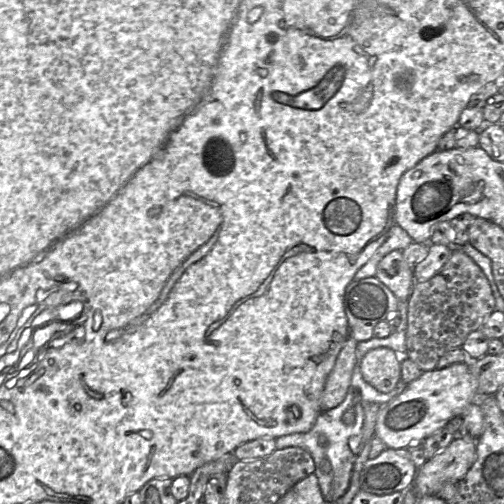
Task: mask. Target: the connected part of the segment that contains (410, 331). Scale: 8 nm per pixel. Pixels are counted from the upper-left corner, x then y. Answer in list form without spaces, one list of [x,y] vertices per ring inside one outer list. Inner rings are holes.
[[[461,248],[453,249],[448,261],[435,276],[424,282],[416,282],[407,301],[406,356],[423,371],[436,369],[445,353],[461,347],[467,336],[480,329],[495,311],[495,300],[485,274]]]

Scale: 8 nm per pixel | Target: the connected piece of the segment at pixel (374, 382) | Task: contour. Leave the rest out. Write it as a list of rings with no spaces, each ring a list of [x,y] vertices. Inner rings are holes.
[[[379,347],[368,351],[360,362],[363,379],[379,392],[392,391],[401,381],[400,355]]]

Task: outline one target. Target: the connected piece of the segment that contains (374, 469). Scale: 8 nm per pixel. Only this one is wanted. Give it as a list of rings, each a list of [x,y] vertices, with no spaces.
[[[408,447],[387,448],[364,464],[360,473],[360,490],[374,495],[387,495],[409,489],[417,471]]]

